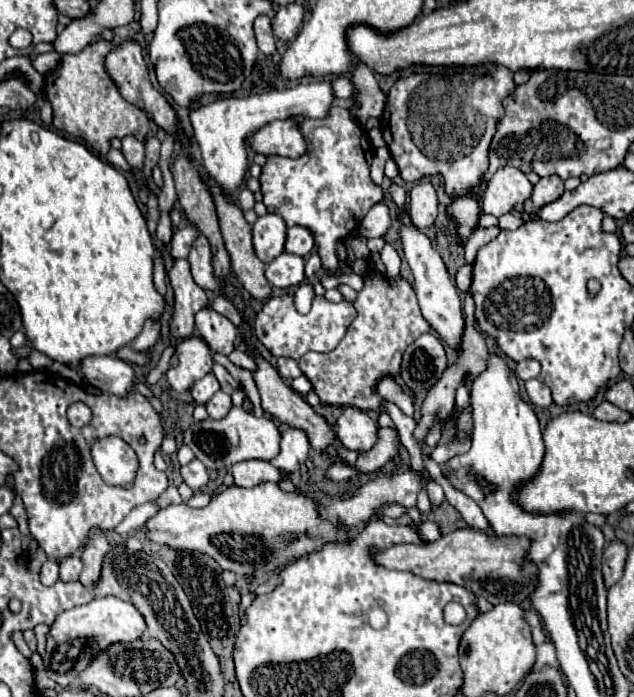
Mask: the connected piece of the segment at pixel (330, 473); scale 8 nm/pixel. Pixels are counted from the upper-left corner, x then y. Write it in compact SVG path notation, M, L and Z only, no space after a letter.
M330 466L330 468L326 470L326 476L328 476L330 480L334 480L334 482L344 482L344 480L350 480L350 478L354 478L354 476L360 476L360 474L358 474L358 470L354 470L352 466Z

